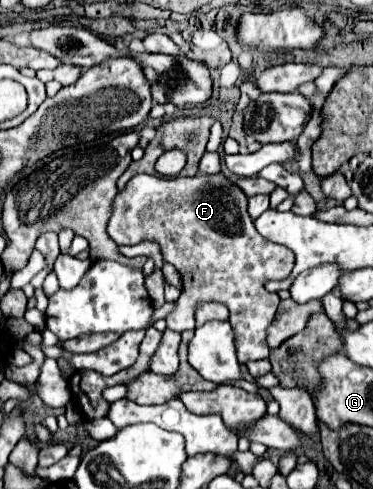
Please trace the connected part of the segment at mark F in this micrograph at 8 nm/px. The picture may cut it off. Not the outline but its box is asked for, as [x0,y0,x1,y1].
[107,173,295,363]

